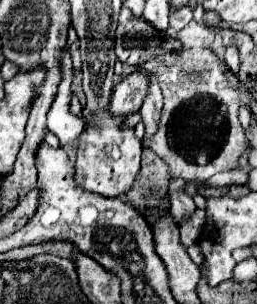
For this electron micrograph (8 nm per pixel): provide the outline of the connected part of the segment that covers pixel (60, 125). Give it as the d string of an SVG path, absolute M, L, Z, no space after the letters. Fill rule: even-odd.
M65 48L65 52L63 52L63 78L61 78L61 86L59 86L57 98L51 104L51 110L47 114L47 128L59 138L61 148L67 148L67 144L75 142L77 136L83 130L81 118L73 116L69 112L71 76L73 76L73 72L71 72L71 54L69 54L69 48Z

